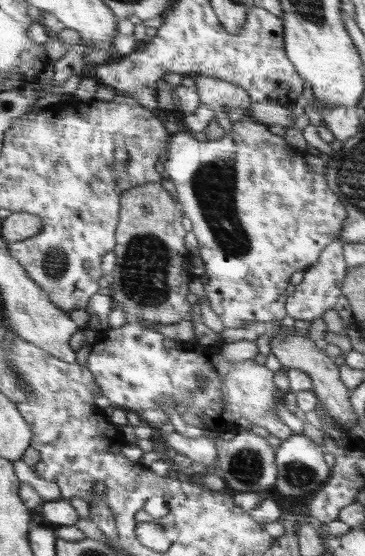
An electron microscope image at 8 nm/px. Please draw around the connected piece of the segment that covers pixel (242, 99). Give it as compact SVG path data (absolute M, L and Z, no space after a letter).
M199 74L194 76L196 81L197 95L199 96L199 101L202 105L206 105L215 112L229 112L231 109L245 109L247 110L248 114L248 109L251 106L252 101L250 101L249 94L245 91L245 89L220 79L205 77L204 75Z

